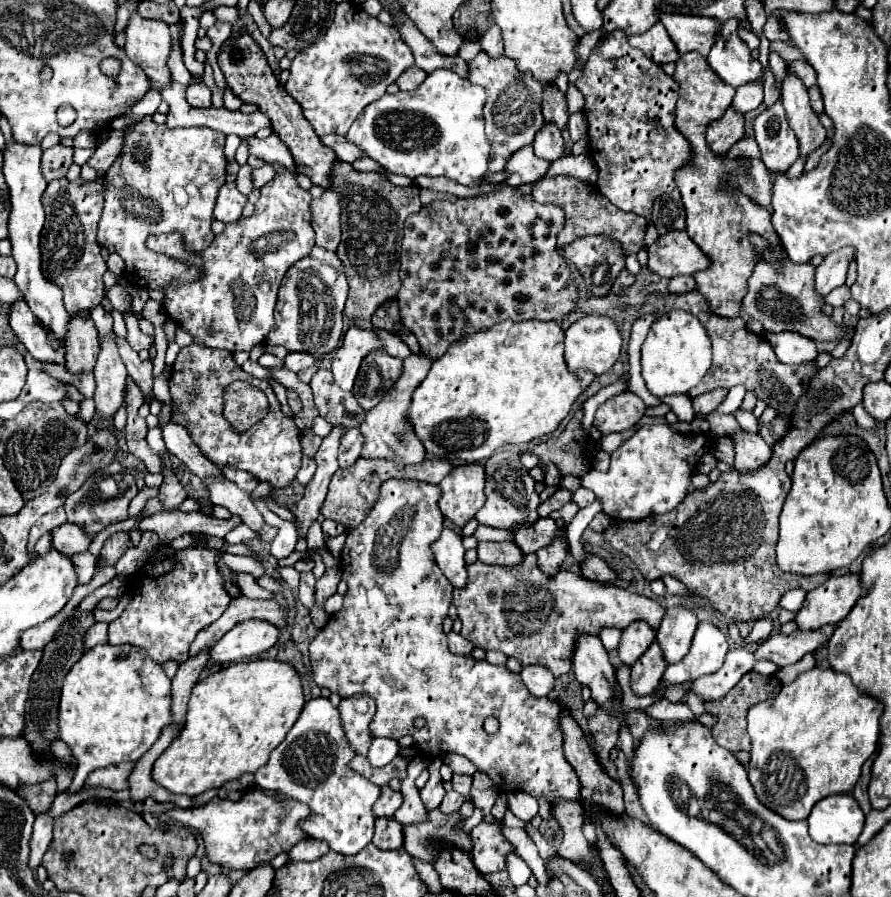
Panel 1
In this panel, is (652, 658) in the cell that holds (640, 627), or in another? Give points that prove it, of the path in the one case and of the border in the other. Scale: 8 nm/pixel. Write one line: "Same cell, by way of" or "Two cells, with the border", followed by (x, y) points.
Two cells, with the border (631, 667), (655, 641)

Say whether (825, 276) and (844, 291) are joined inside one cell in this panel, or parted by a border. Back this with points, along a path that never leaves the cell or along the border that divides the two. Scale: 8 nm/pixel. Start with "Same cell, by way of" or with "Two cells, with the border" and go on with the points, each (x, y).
Two cells, with the border (835, 309), (830, 303), (827, 303), (828, 294), (830, 294), (830, 292), (832, 292), (832, 290), (835, 290), (837, 287), (843, 286), (845, 284)

